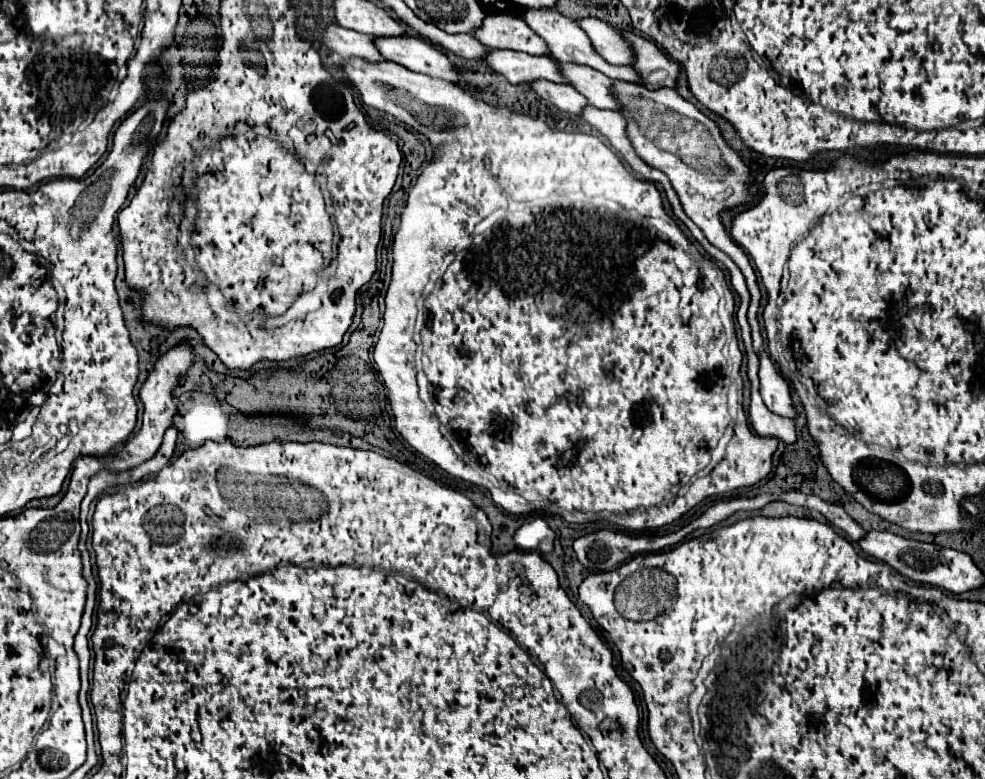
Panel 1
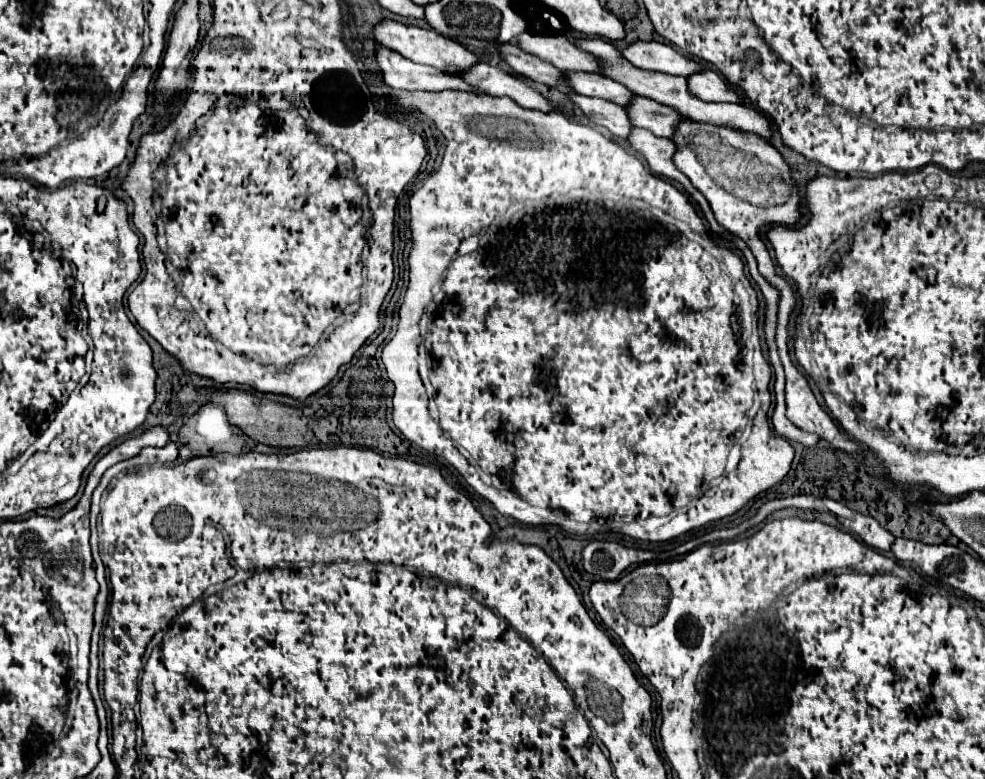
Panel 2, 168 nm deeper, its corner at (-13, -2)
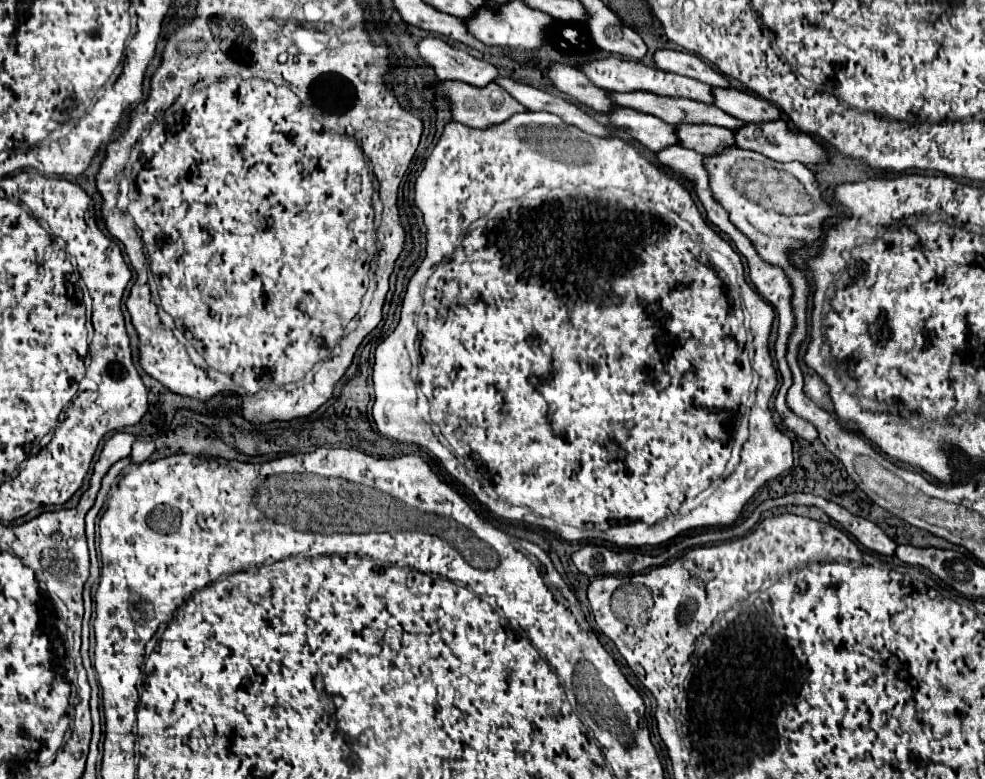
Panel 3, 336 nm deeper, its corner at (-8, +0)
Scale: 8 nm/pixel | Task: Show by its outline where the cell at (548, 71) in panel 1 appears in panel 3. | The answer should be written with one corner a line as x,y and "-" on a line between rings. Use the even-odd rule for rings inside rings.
610,92
610,96
614,96
614,100
618,100
618,104
622,106
630,106
634,110
658,116
668,124
712,124
724,126
732,132
744,126
742,120
728,116
720,108
698,104
694,100
674,100
668,96
654,96
652,92

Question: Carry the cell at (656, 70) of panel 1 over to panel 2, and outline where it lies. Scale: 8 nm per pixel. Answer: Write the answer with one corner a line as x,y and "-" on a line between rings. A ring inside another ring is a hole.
701,70
687,76
687,88
705,102
741,102
735,88
713,70

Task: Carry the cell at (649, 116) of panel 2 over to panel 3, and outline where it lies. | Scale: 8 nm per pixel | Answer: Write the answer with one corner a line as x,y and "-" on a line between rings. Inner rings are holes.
678,124
678,138
682,140
682,146
696,150
702,156
716,156
724,148
736,146
734,132
710,128
710,124

